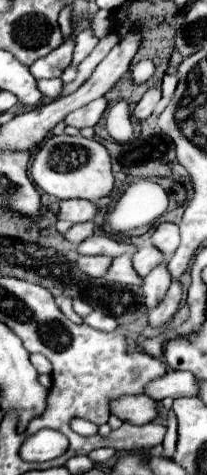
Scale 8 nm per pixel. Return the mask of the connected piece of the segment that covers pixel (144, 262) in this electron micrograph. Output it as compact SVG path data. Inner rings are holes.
M53 135L53 137L47 137L41 143L41 147L39 147L39 151L37 151L35 159L33 159L29 177L45 193L49 193L49 195L53 195L57 199L67 199L67 201L59 201L59 219L65 219L69 223L79 223L79 225L73 225L71 229L67 229L63 233L63 237L67 241L79 243L77 245L77 253L79 255L107 255L107 257L117 257L117 255L129 253L129 255L133 255L133 267L135 267L137 275L145 277L153 267L157 267L165 257L173 255L175 249L179 247L179 227L175 223L161 223L155 229L155 233L151 235L151 243L161 253L155 251L155 247L149 245L149 243L137 249L137 247L127 245L123 241L111 239L107 233L93 235L95 225L93 225L91 219L97 215L97 207L91 201L107 197L111 193L111 189L113 189L113 173L111 173L109 151L99 141L95 141L95 139L85 139L81 135L75 135L75 137L71 137L71 135L59 135L59 137ZM83 221L87 221L87 223L83 223ZM87 237L91 237L91 239L87 239Z

